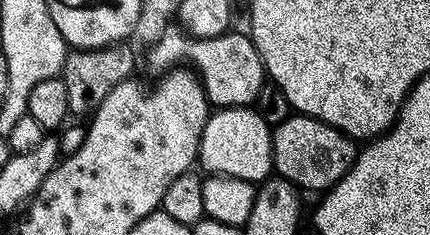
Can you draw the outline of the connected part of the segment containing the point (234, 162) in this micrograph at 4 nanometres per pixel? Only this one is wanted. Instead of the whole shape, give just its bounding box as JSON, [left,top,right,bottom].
[199,106,273,184]

